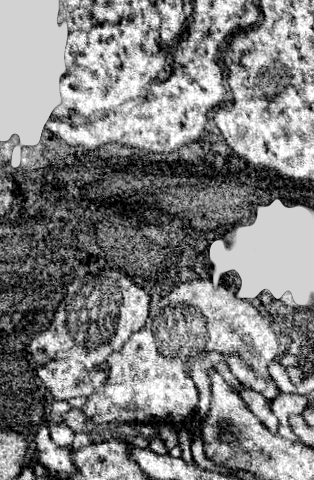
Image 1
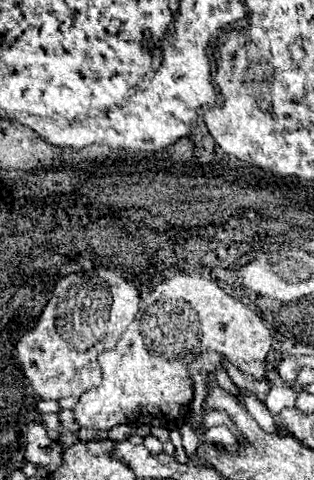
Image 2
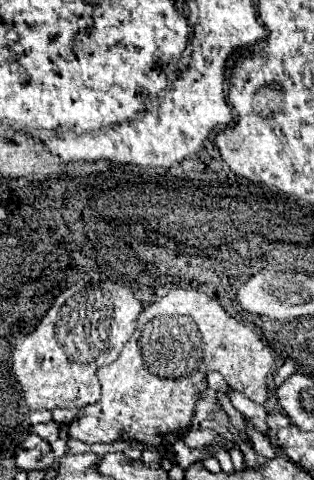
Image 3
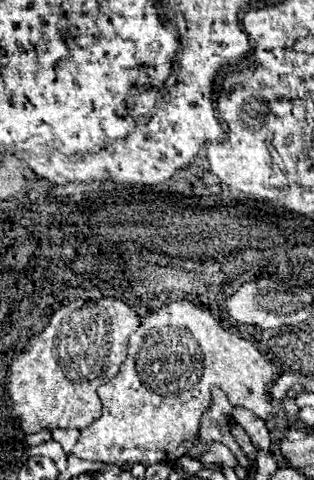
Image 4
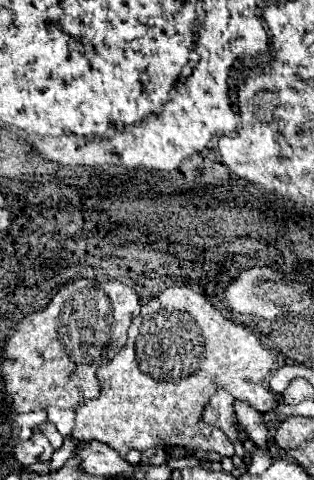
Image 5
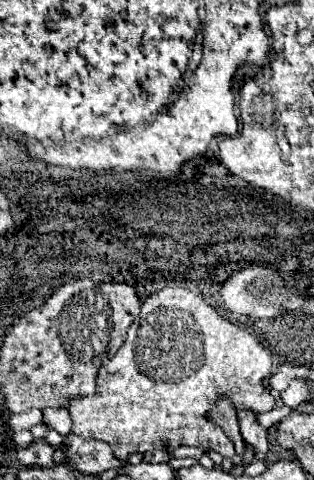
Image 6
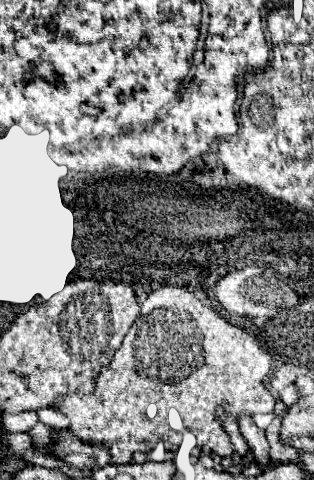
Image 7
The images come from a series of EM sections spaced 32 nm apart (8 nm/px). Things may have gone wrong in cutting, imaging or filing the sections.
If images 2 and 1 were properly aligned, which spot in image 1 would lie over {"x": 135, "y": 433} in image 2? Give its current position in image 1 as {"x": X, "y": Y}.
{"x": 142, "y": 435}

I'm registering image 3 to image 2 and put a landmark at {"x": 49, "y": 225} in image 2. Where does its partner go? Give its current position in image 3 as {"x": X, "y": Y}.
{"x": 55, "y": 236}

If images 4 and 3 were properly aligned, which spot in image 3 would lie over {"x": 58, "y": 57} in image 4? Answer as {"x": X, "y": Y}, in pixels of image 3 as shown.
{"x": 73, "y": 38}

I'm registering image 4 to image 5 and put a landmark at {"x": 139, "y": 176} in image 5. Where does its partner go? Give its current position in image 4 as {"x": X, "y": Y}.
{"x": 130, "y": 192}

